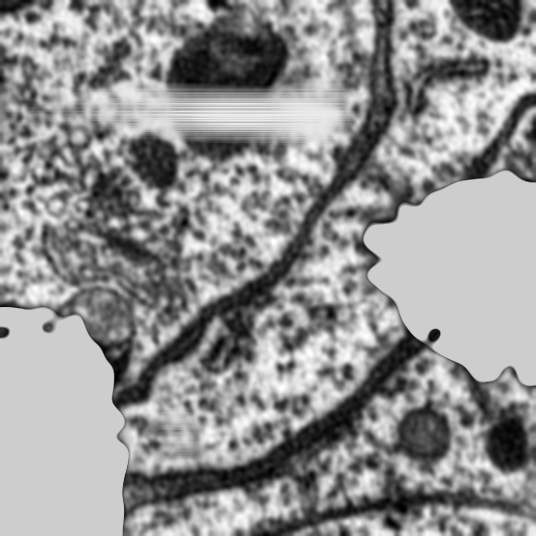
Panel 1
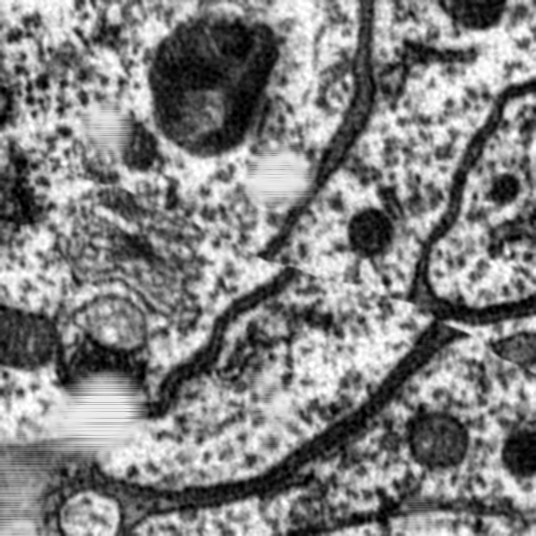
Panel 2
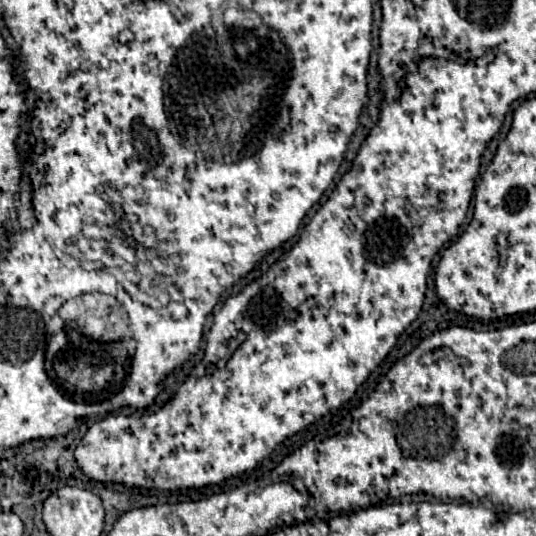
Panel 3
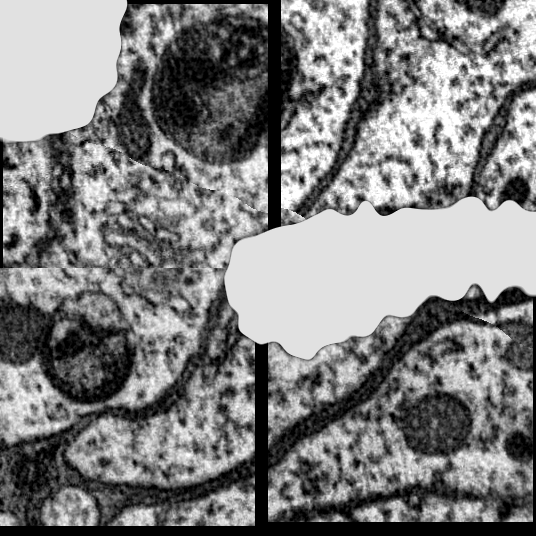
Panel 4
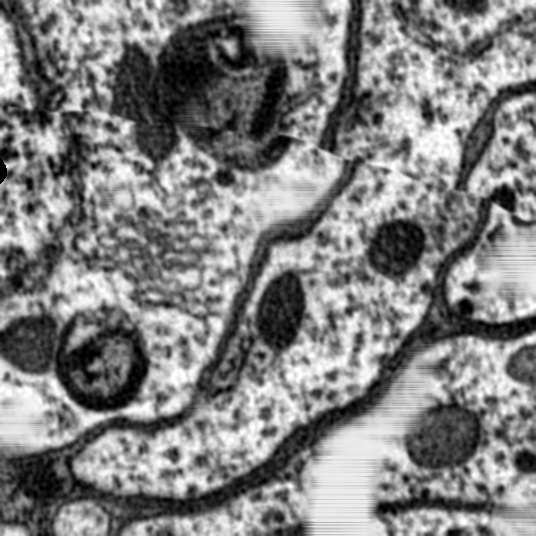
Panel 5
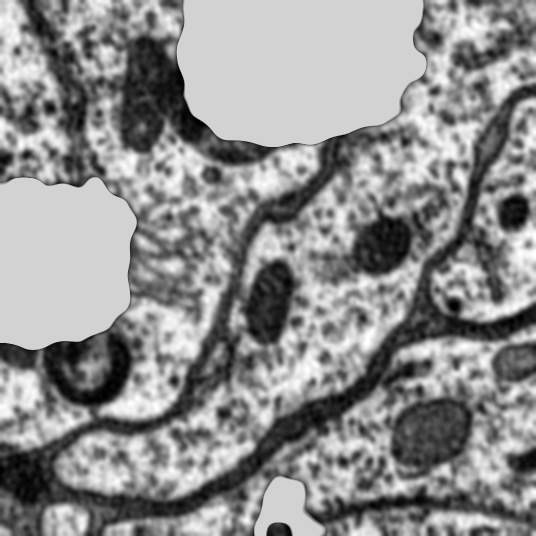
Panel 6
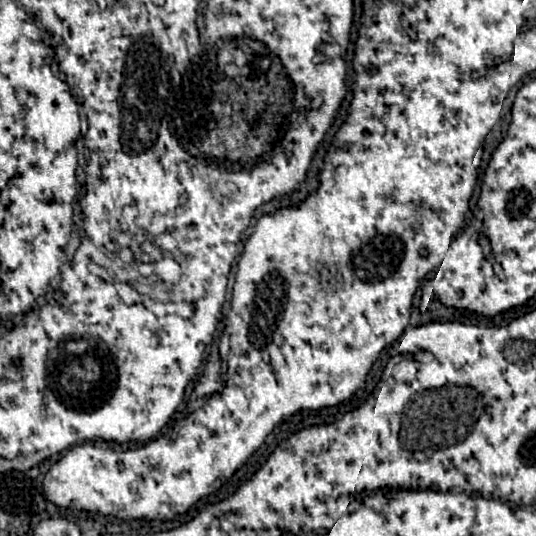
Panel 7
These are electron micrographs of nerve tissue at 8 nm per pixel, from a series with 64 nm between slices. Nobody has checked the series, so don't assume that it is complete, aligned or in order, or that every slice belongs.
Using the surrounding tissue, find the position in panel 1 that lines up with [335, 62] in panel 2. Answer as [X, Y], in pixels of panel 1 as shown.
[349, 69]

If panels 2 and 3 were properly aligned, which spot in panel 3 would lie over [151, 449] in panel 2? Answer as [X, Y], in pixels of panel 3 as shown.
[137, 442]

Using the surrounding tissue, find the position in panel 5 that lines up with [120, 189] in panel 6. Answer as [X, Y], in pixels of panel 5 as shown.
[134, 192]

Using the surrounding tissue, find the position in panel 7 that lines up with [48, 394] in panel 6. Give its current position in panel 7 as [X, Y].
[43, 408]

